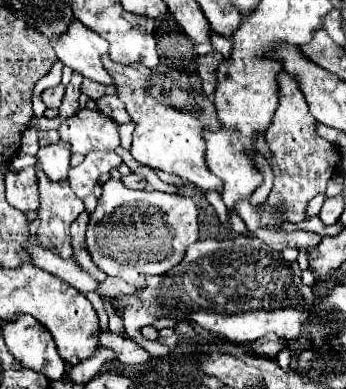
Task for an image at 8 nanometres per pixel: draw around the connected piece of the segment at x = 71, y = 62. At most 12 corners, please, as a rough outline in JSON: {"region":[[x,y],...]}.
{"region":[[78,20],[52,46],[64,66],[112,84],[108,42]]}

